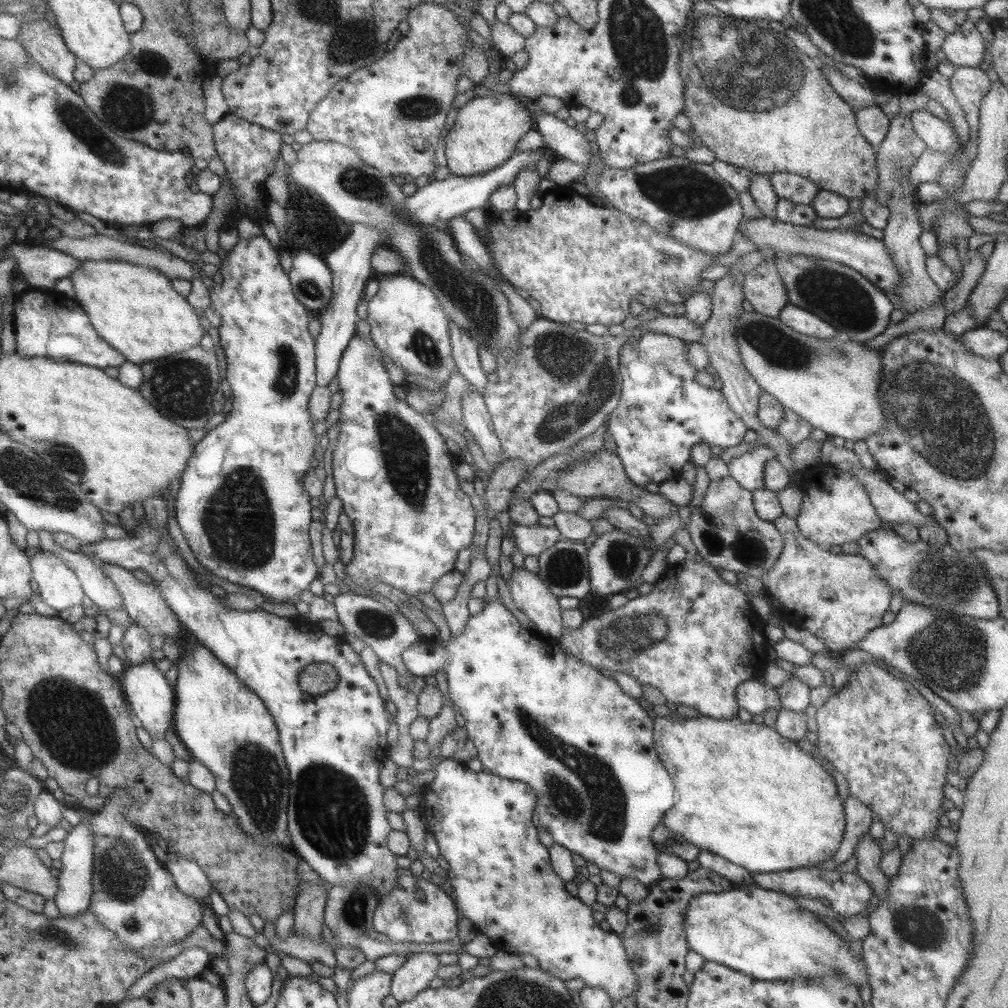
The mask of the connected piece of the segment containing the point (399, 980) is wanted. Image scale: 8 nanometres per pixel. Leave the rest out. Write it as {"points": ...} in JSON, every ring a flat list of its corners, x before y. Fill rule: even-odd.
{"points":[[411,953,407,955,405,963,392,974,390,994,399,1003,412,1000,417,993,428,988,428,983,435,978,435,971,440,968,437,955,430,953]]}

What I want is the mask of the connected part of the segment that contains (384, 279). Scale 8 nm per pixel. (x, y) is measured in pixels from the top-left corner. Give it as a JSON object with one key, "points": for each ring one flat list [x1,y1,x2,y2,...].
{"points":[[395,273,392,275,379,275,379,288,373,297,367,301,366,322,370,327,370,338,375,347,388,360,399,366,405,373,427,377,445,386,450,375,457,372,455,360,451,354,451,344,448,332,448,318,445,316,436,296,430,288,423,286,407,274]]}

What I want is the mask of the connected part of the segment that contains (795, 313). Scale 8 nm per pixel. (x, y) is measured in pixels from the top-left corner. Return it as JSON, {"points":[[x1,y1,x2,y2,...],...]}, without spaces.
{"points":[[789,302,779,312,778,319,795,332,805,336,827,340,827,338,838,334,837,329,831,327,830,324,815,316,815,314,811,314,811,312,807,312,807,310]]}

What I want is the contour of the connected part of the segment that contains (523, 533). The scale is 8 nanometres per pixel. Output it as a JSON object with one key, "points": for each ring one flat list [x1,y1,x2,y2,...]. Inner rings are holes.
{"points":[[514,524,512,528,512,538,521,551,523,556,538,557,542,550,556,544,560,539,560,535,555,526,525,526,523,524]]}

